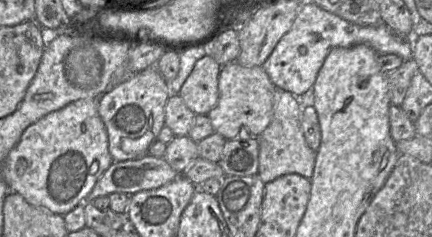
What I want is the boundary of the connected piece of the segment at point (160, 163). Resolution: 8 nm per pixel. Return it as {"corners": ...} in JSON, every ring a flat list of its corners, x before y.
{"corners":[[148,153,129,160,113,161,97,180,86,200,121,192,129,195,158,188,174,180,179,174,163,157]]}

